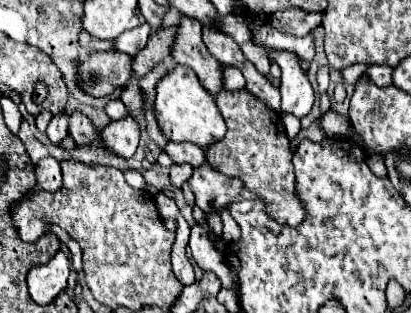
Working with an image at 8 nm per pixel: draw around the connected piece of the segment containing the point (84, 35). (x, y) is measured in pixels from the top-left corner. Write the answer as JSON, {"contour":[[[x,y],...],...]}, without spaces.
{"contour":[[[80,30],[78,42],[80,42],[80,46],[82,46],[84,50],[88,50],[88,52],[106,52],[106,50],[114,50],[112,42],[108,42],[108,40],[98,40],[98,38],[90,36],[86,30]]]}

